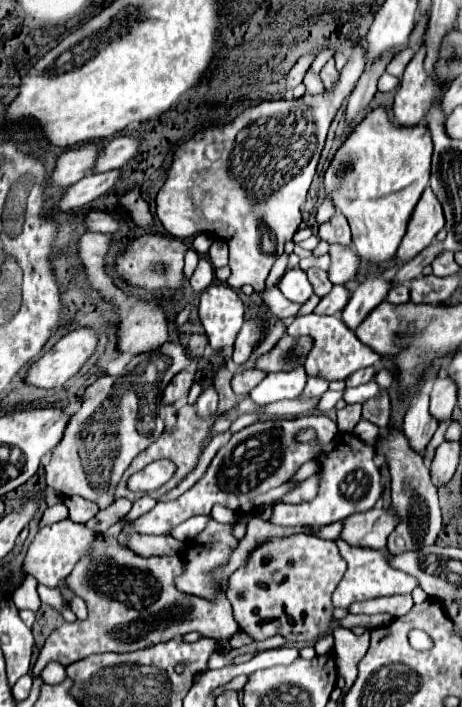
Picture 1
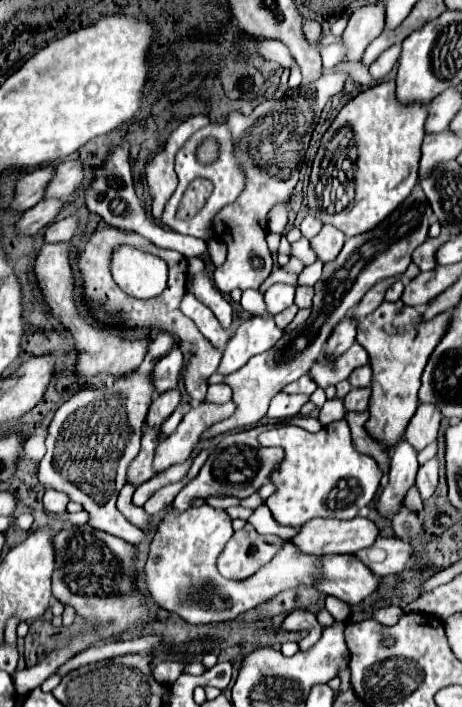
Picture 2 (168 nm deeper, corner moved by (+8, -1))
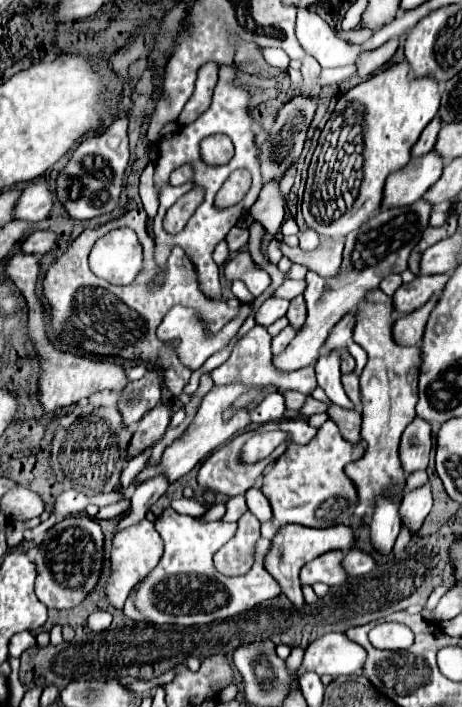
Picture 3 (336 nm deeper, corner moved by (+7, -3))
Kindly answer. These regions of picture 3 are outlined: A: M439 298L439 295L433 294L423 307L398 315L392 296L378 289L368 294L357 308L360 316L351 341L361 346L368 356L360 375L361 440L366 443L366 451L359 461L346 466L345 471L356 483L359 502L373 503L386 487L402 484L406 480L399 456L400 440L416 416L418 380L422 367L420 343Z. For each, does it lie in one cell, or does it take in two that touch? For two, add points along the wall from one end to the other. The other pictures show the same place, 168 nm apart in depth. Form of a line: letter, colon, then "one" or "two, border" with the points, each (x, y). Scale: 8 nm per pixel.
A: two, border (397, 314), (395, 321), (391, 325), (393, 338), (405, 345), (416, 344), (419, 346)

